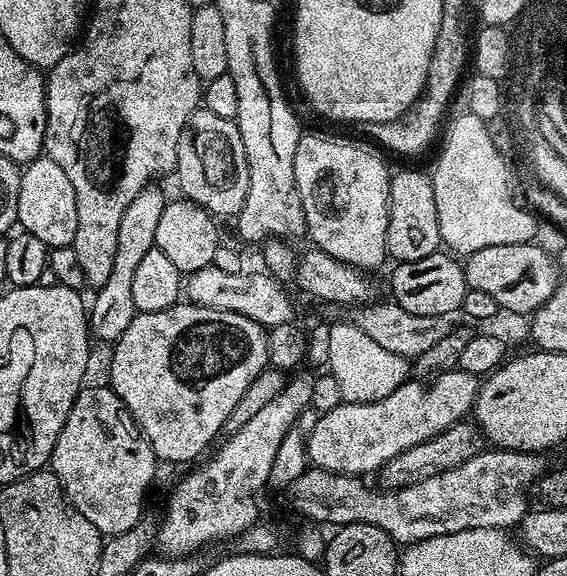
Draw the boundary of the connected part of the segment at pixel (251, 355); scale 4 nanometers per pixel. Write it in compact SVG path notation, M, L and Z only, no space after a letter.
M179 303L164 311L135 312L132 323L128 323L128 331L113 342L108 385L134 416L159 462L197 462L219 440L224 419L232 415L236 403L240 403L240 395L244 395L270 365L267 334L260 323L244 315L212 311L193 303Z

